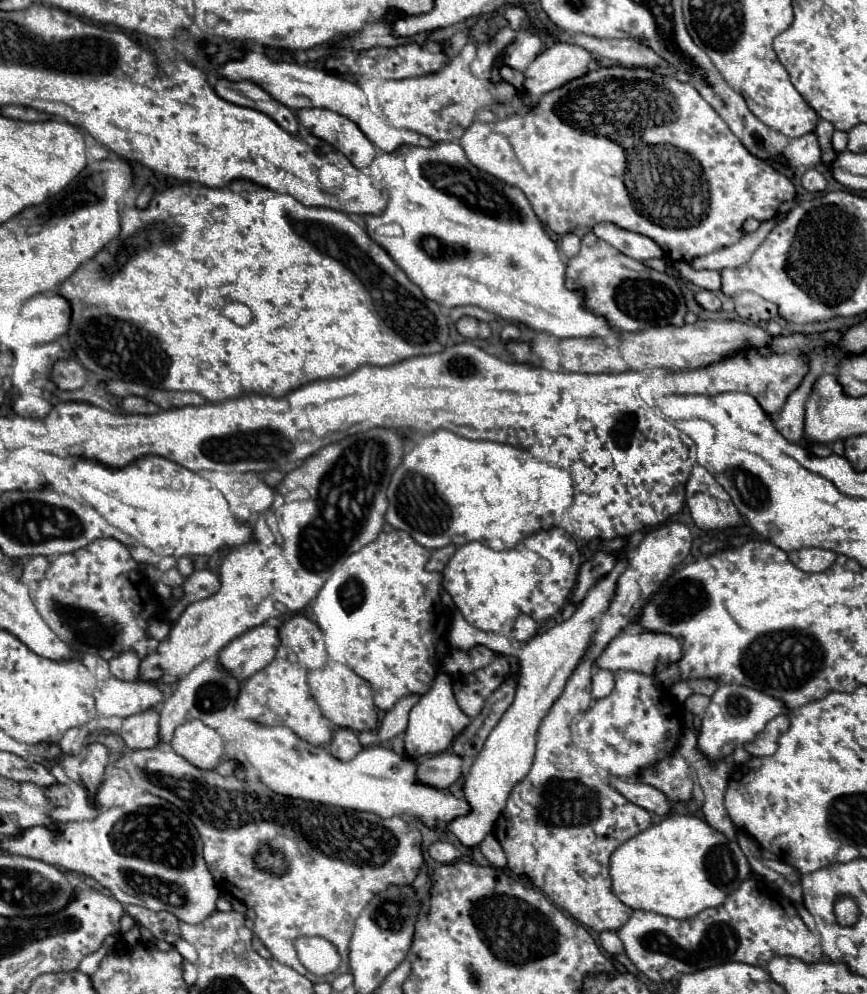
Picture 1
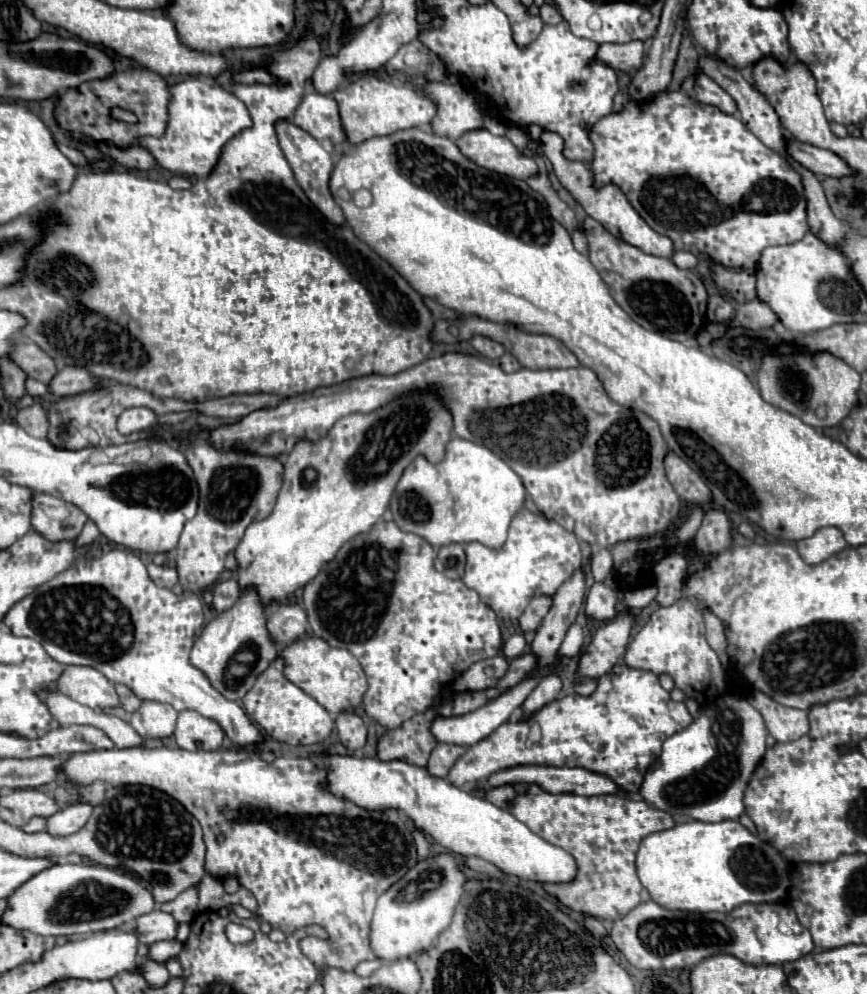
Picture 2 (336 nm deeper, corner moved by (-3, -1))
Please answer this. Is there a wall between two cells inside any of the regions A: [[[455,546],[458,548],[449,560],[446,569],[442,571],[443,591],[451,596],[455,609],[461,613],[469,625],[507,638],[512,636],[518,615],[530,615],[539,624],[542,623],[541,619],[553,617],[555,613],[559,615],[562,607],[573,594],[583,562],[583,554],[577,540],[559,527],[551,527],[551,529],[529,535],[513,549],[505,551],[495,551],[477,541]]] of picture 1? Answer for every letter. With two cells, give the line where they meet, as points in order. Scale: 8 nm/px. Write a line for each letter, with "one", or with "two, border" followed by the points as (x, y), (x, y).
A: one

